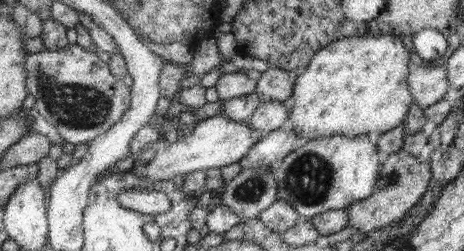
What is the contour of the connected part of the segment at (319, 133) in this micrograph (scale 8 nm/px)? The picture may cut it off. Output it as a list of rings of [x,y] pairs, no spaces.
[[[392,35],[347,37],[325,46],[295,79],[289,100],[294,133],[312,139],[332,134],[357,138],[402,125],[414,102],[408,86],[409,59],[403,41]]]

